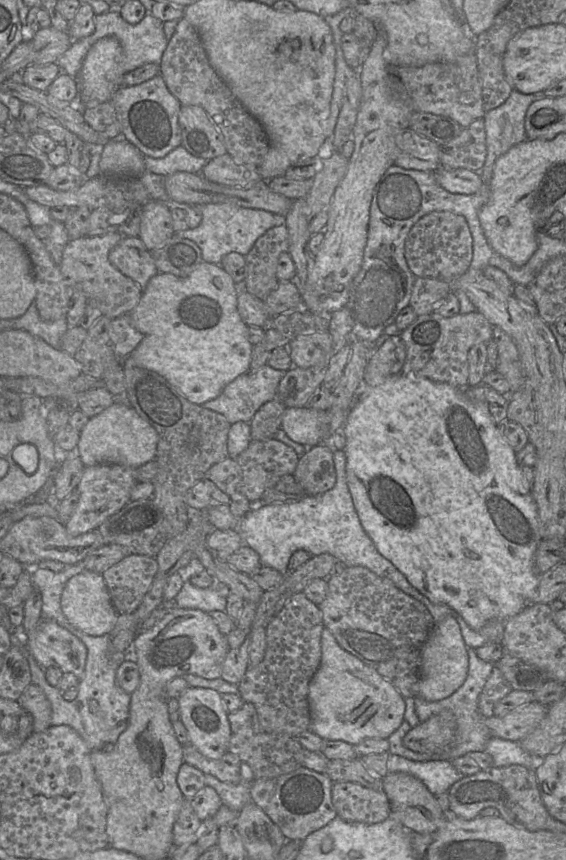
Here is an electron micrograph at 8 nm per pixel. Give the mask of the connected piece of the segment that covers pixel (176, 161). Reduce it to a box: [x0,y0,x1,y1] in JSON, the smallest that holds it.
[144,145,208,177]

